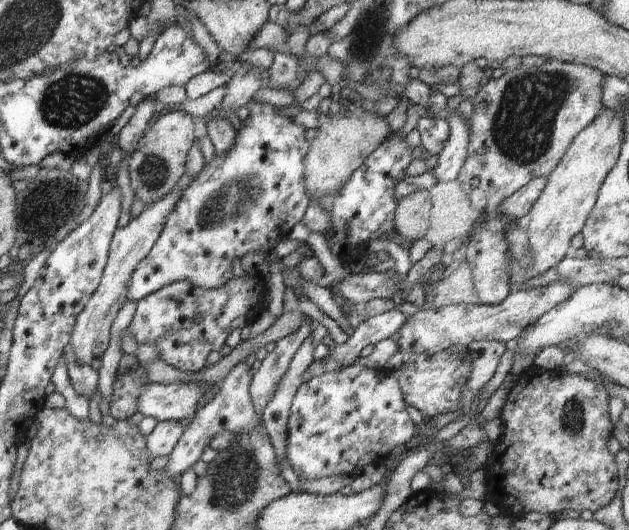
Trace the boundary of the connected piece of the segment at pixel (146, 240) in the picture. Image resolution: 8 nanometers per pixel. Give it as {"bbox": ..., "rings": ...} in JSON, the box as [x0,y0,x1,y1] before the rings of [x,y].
{"bbox":[68,189,184,366],"rings":[[[184,189],[172,190],[161,200],[146,206],[142,214],[138,218],[132,219],[125,228],[117,228],[114,232],[108,262],[106,268],[104,268],[100,285],[77,317],[68,346],[80,364],[90,366],[94,360],[105,354],[109,346],[111,326],[126,301],[130,276],[132,276],[132,272],[134,272],[140,260],[144,260],[148,256],[152,246],[158,241],[168,216],[172,213],[173,208],[176,208],[182,194],[184,194]]]}

